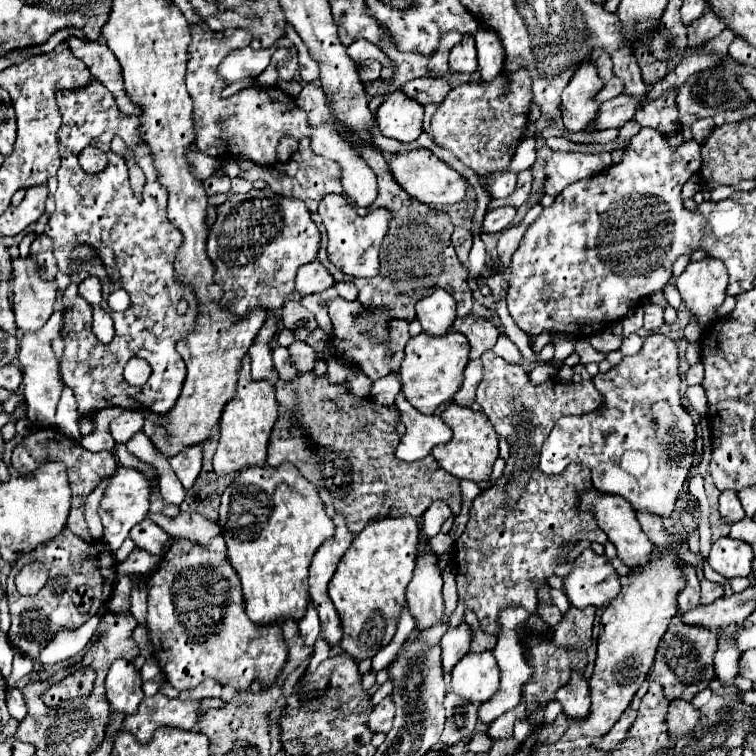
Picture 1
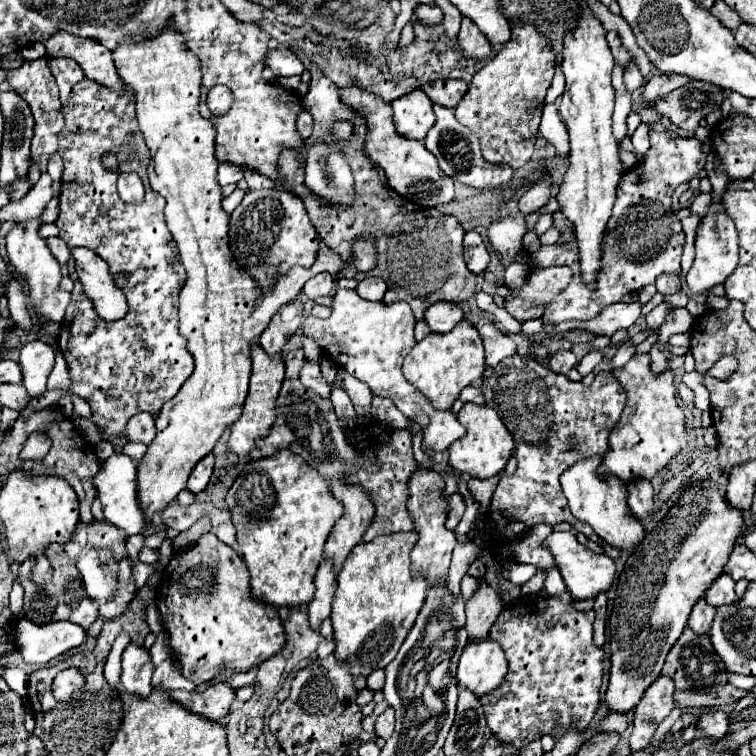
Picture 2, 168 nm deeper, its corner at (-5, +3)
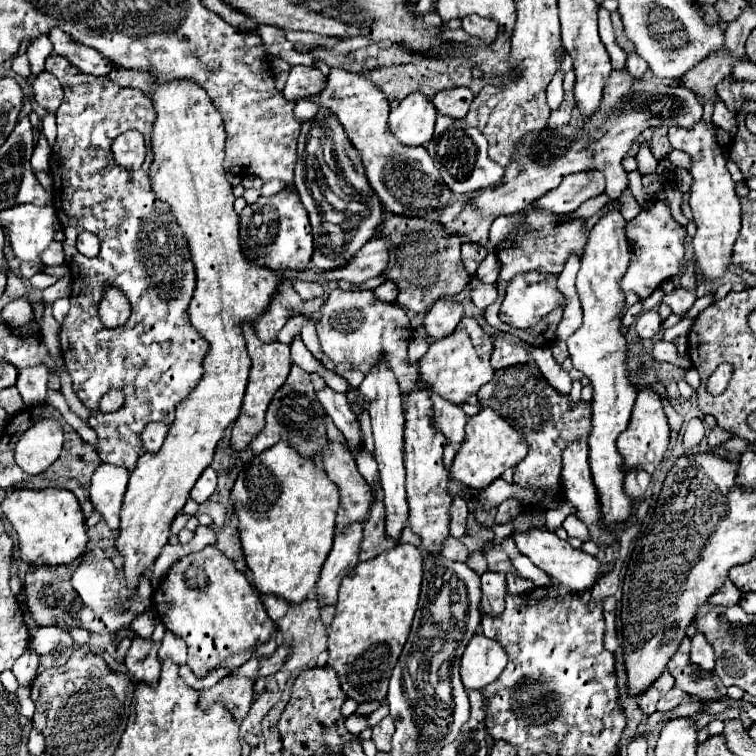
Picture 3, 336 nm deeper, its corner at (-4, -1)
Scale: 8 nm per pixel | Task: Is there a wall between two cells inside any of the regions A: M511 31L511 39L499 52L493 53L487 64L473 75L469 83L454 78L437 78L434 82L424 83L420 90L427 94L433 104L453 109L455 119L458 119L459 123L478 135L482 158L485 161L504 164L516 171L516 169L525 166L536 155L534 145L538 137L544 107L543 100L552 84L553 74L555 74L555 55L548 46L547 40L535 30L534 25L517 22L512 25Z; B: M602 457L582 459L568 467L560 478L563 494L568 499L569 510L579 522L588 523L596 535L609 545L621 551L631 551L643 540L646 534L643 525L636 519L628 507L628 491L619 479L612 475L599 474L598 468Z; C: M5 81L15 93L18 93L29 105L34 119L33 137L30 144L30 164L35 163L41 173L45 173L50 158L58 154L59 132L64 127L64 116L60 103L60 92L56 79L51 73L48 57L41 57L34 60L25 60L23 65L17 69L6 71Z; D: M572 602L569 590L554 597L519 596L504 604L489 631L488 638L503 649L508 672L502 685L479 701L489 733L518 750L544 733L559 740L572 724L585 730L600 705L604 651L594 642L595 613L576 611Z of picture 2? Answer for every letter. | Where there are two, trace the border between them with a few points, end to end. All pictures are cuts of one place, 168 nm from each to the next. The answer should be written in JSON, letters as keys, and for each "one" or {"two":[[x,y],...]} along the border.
{"A":{"two":[[469,83],[457,105],[452,108]]},"B":"one","C":"one","D":"one"}

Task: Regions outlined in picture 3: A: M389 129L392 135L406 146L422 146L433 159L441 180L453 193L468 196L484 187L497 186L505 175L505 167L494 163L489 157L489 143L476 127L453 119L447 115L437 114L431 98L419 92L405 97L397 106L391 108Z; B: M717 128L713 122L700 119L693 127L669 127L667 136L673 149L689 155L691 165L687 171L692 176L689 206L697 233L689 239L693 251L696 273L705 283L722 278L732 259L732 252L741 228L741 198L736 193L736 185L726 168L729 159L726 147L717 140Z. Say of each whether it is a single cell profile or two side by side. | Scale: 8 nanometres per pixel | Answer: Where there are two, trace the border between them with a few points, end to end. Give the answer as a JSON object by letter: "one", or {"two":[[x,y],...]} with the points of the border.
{"A":{"two":[[437,114],[432,136],[424,147]]},"B":"one"}

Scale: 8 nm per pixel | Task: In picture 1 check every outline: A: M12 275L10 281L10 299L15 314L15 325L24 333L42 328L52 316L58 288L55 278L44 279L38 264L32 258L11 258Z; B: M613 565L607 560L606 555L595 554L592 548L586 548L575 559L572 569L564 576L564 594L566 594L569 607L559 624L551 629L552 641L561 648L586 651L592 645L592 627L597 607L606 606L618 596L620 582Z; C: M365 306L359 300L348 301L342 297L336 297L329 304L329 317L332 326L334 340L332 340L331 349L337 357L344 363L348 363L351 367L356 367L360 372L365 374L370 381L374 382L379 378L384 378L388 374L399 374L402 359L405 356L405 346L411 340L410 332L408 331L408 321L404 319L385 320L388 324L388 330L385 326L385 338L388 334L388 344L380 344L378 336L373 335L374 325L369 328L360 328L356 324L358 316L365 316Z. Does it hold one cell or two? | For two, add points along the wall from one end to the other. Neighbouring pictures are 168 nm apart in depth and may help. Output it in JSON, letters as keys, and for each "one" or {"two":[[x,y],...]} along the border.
{"A":"one","B":{"two":[[569,605],[583,607],[592,604],[597,606]]},"C":"one"}

